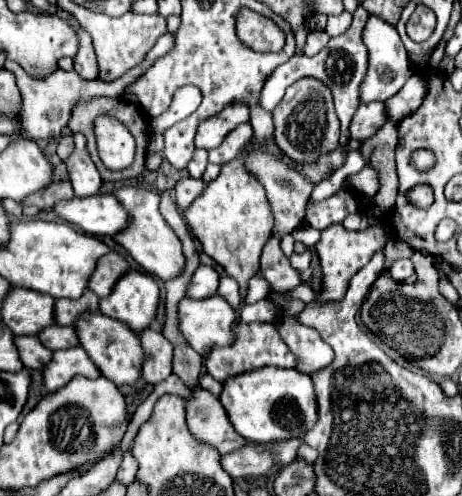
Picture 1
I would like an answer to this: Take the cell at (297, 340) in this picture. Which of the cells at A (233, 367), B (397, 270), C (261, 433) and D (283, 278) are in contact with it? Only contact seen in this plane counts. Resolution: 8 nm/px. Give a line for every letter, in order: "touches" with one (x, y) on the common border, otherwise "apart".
A: touches (286, 344)
B: apart
C: touches (302, 371)
D: apart

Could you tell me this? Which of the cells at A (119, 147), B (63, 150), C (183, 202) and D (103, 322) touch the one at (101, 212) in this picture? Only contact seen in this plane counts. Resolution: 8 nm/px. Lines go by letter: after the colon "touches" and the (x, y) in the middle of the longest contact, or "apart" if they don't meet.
A: apart
B: apart
C: apart
D: apart

